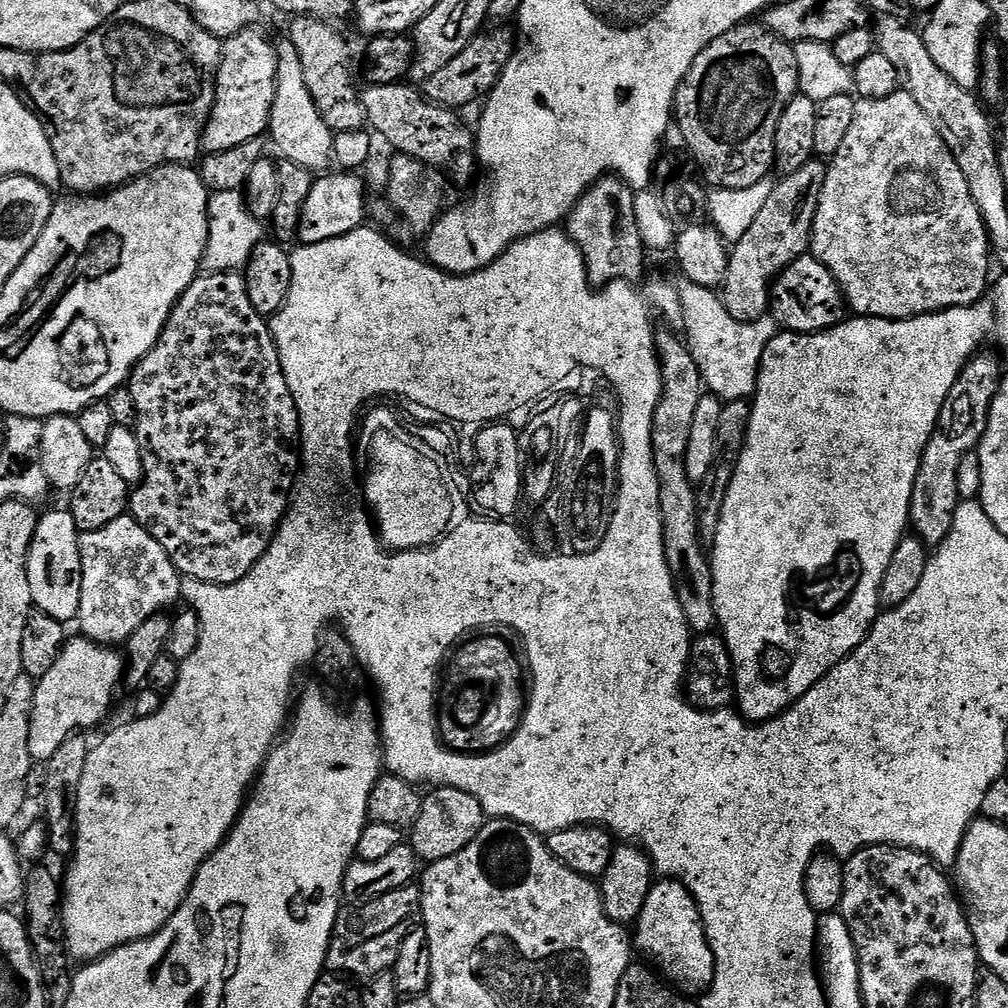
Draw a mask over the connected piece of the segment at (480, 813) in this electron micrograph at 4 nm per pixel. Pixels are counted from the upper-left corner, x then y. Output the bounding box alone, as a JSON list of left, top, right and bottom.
[410,787,486,862]

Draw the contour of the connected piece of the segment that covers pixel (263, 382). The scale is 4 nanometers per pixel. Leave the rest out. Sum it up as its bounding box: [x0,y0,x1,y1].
[126,272,302,584]

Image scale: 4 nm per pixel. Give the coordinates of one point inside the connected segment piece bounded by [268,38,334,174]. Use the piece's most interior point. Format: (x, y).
(296, 127)

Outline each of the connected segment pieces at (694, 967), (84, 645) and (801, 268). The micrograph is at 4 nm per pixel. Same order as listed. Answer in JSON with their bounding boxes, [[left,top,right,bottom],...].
[[634,878,716,998],[29,639,125,762],[770,254,846,332]]

